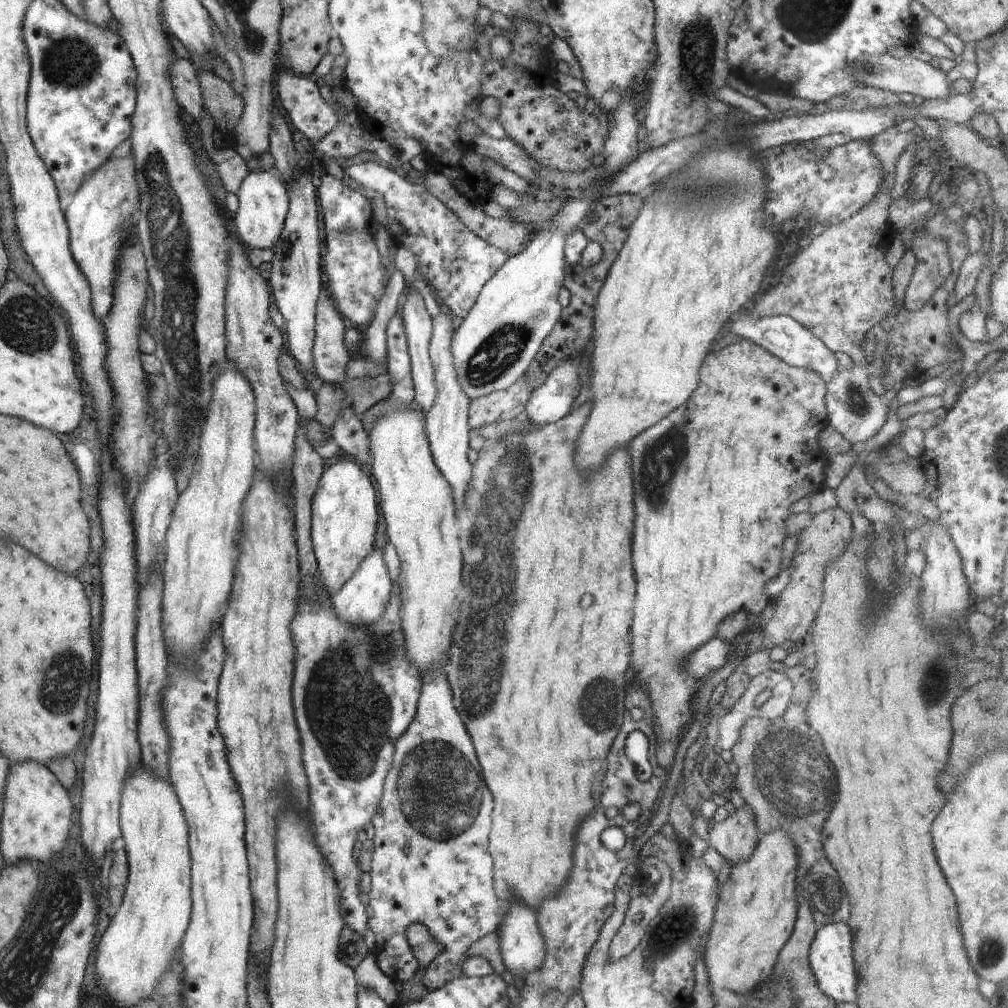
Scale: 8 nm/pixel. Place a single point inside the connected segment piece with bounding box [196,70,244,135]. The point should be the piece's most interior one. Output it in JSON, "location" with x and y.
{"location":[225,106]}

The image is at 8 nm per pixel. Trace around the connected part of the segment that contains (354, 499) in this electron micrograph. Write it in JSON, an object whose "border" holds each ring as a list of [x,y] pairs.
{"border":[[[352,460],[331,461],[322,472],[311,504],[311,539],[323,590],[333,595],[354,576],[360,562],[374,549],[378,496],[364,468]]]}

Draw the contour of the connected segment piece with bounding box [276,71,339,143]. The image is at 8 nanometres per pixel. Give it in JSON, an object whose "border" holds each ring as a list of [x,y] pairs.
{"border":[[[280,71],[276,84],[278,98],[280,98],[284,110],[288,112],[288,116],[297,130],[302,132],[308,138],[307,141],[311,143],[322,140],[336,128],[339,122],[332,106],[320,96],[319,87],[320,82],[315,78],[294,76],[294,74],[288,74],[288,72],[283,71]]]}

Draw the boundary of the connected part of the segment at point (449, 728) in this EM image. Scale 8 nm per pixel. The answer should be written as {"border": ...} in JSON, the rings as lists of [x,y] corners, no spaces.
{"border":[[[428,670],[421,677],[421,682],[414,720],[396,740],[382,798],[370,820],[375,835],[372,838],[371,890],[366,914],[376,939],[373,953],[377,964],[395,983],[412,981],[418,972],[418,959],[406,937],[406,928],[410,924],[424,924],[434,940],[443,945],[443,951],[424,970],[424,986],[428,991],[433,991],[454,978],[464,976],[461,966],[469,958],[466,955],[468,948],[483,936],[498,931],[501,906],[493,886],[494,865],[488,850],[494,808],[492,792],[482,778],[472,739],[454,708],[445,671]]]}

